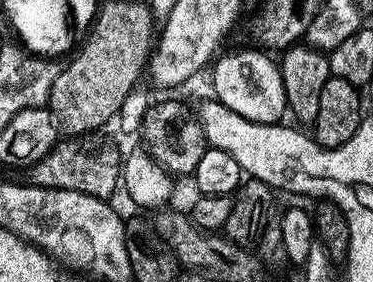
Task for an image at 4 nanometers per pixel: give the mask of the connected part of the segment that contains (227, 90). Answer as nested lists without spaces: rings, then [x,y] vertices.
[[[237,50],[234,54],[222,53],[212,63],[213,90],[217,93],[214,95],[216,101],[231,108],[231,112],[239,112],[239,116],[247,120],[277,124],[284,119],[281,117],[286,117],[287,114],[281,68],[274,59],[272,62],[268,58],[268,53],[257,50]]]

